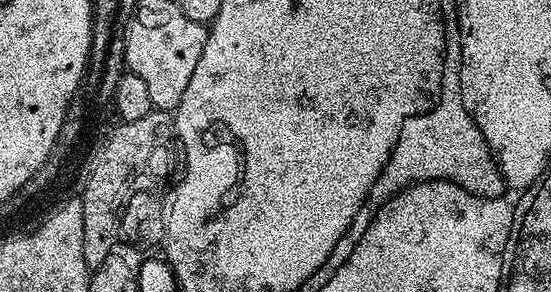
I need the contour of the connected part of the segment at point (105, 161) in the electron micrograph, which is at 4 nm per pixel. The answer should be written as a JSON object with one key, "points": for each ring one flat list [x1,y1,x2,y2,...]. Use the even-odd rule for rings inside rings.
{"points":[[153,111,140,119,123,120,113,126,115,142,111,148,103,143,93,146,94,154,86,165,84,179,87,182,86,197,86,242,84,246,84,263,91,271,100,267,104,259,111,257,110,241,114,238,117,228,117,212,122,213,122,205,126,202,129,192,129,174,134,173,134,165,154,149,154,144,166,137,171,114,166,111]]}

